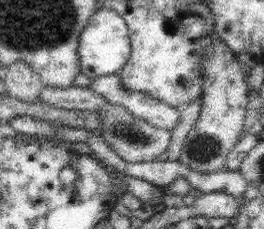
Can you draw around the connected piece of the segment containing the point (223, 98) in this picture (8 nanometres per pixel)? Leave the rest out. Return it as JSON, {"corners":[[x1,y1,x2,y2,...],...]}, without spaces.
{"corners":[[219,38,216,45,206,50,204,55,204,81,202,90,202,108,199,116,188,135,185,146,181,150,178,161,190,170,198,173,215,176,215,171,225,169,226,157,234,149,241,138,244,137,244,116,246,115,246,103,248,99,248,86,245,81,245,71,243,64,236,60,236,54,233,53]]}

